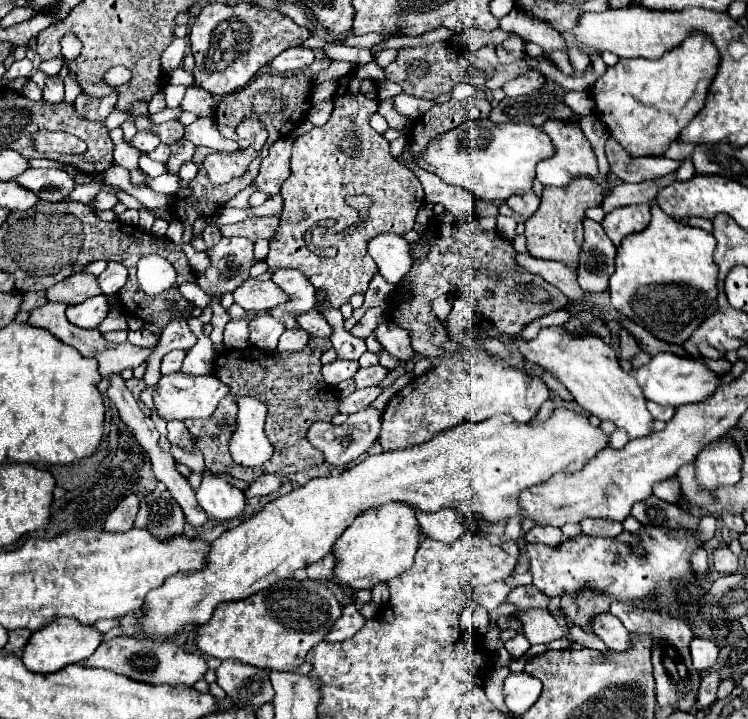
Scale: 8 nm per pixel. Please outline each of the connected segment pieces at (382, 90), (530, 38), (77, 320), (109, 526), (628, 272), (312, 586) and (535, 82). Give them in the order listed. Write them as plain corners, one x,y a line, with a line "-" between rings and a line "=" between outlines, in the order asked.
385,81
379,84
378,96
380,100
393,98
402,92
402,87
391,81
=
513,8
507,16
501,18
501,30
515,32
527,42
535,42
543,48
545,54
561,50
567,52
563,36
551,28
549,22
535,18
531,12
523,12
521,8
=
93,296
81,304
67,308
67,318
71,320
71,324
85,330
97,330
97,324
101,324
101,320
105,320
107,314
109,306
105,296
=
129,494
125,500
121,500
117,504
117,508
107,516
105,530
111,530
111,532
129,530
133,526
135,518
137,518
139,504
141,504
141,496
139,494
=
651,202
651,224
637,232
629,234
621,246
617,248
617,260
615,260
615,274
609,280
609,292
611,292
611,304
617,312
625,314
631,322
643,326
649,330
655,338
681,346
689,340
693,330
699,328
703,320
707,320
717,310
717,266
713,262
713,250
715,250
715,238
693,226
685,226
673,218
669,218
657,202
=
279,580
267,590
261,590
245,600
239,602
225,602
219,604
209,620
209,624
199,624
195,626
195,644
197,648
207,654
215,656
219,660
227,658
237,658
243,664
251,664
257,668
267,668
267,670
281,670
281,672
291,672
297,666
305,662
307,652
319,644
333,622
341,616
341,602
335,598
335,594
319,580
=
529,70
527,74
521,74
515,80
507,82
503,90
505,90
505,94
509,98
517,98
517,96
523,96
523,94
531,94
531,92
543,88
543,86
547,86
543,76
539,72
535,72
535,70

